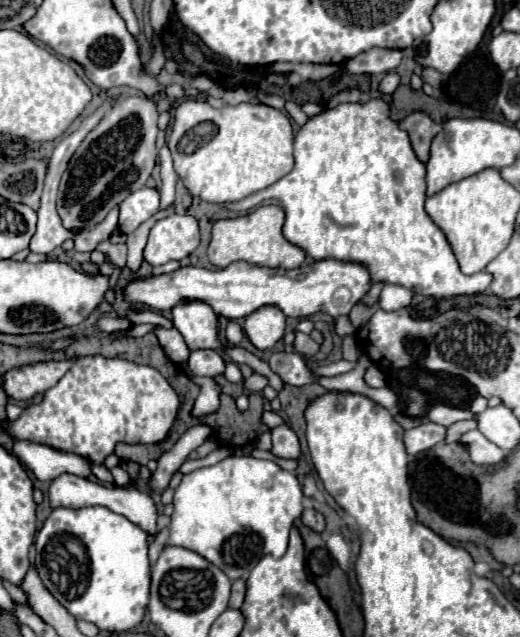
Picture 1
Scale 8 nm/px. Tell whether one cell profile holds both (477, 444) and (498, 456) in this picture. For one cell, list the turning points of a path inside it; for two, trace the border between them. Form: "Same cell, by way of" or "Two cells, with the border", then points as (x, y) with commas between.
Same cell, by way of (486, 452)

